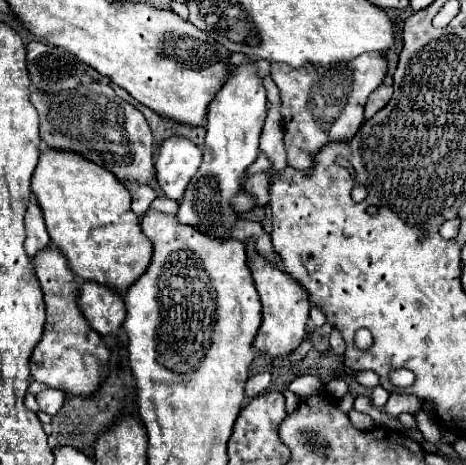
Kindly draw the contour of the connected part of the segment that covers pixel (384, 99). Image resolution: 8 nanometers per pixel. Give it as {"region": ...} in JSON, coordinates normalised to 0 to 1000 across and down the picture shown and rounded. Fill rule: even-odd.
{"region":[[[815,183],[794,209],[790,209],[790,222],[785,222],[785,239],[781,239],[781,256],[794,256],[803,252],[841,209],[841,187],[837,183]]]}

